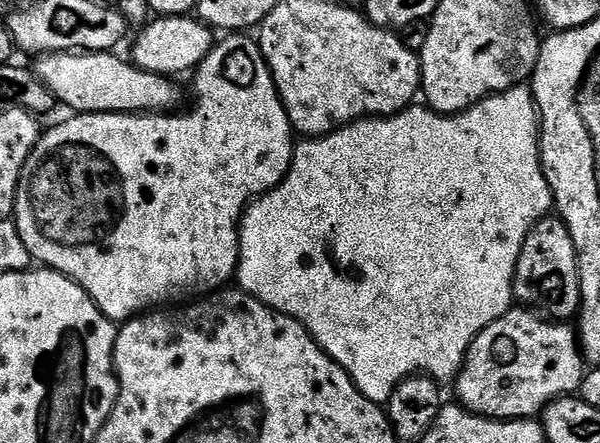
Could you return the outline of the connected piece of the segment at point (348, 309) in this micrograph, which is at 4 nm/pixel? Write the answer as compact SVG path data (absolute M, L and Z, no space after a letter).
M526 84L514 85L512 89L506 89L503 93L495 93L492 97L487 97L483 101L477 102L471 108L466 109L464 113L436 113L433 109L426 107L412 107L403 109L395 114L394 117L368 117L362 121L353 121L349 125L343 125L340 129L334 129L332 133L326 133L324 137L313 137L303 139L296 144L294 153L291 154L291 166L289 171L284 175L283 182L275 189L271 189L262 197L256 197L246 209L243 210L243 216L239 222L239 268L237 270L237 285L243 292L248 293L250 297L256 297L261 303L268 305L270 309L276 309L278 313L288 313L294 321L301 323L307 328L307 334L332 357L335 362L343 368L353 379L357 391L365 395L365 399L376 403L386 403L393 395L393 391L400 385L406 377L412 375L422 375L425 377L434 377L440 383L450 382L458 377L459 368L462 367L463 361L467 358L467 349L497 319L501 319L507 312L513 308L513 294L511 287L515 278L515 268L517 259L521 255L521 247L529 235L529 231L539 220L548 216L553 209L553 198L551 188L543 174L543 167L539 163L539 111L535 108L535 96L531 93Z

